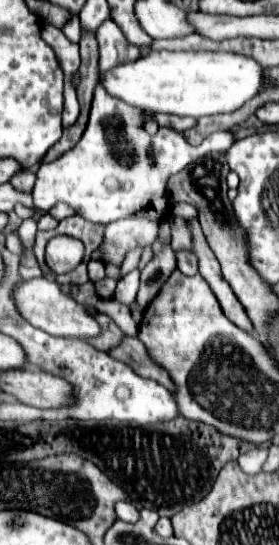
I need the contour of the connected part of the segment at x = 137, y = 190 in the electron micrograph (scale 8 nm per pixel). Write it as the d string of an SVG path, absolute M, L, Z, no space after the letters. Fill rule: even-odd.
M108 20L104 22L104 26L100 26L100 30L96 32L96 40L100 46L100 80L94 90L88 128L80 142L72 150L68 150L68 154L62 154L54 162L40 164L32 190L32 196L36 196L36 208L50 210L56 202L68 202L82 218L94 224L108 224L118 218L128 218L152 210L156 212L152 220L160 224L168 216L170 206L166 194L168 178L184 170L188 164L196 162L196 158L202 158L210 152L228 150L238 138L234 132L226 130L210 134L200 146L190 146L182 138L182 134L172 128L158 128L156 134L148 134L142 122L144 110L110 96L102 86L104 74L108 70L138 60L142 52L126 40L114 20ZM148 150L152 150L154 154L152 164L148 158Z

